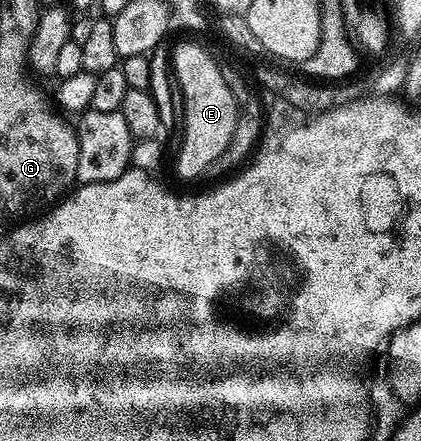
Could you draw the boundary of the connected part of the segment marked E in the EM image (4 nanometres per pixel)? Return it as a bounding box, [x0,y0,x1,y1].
[172,43,239,178]

